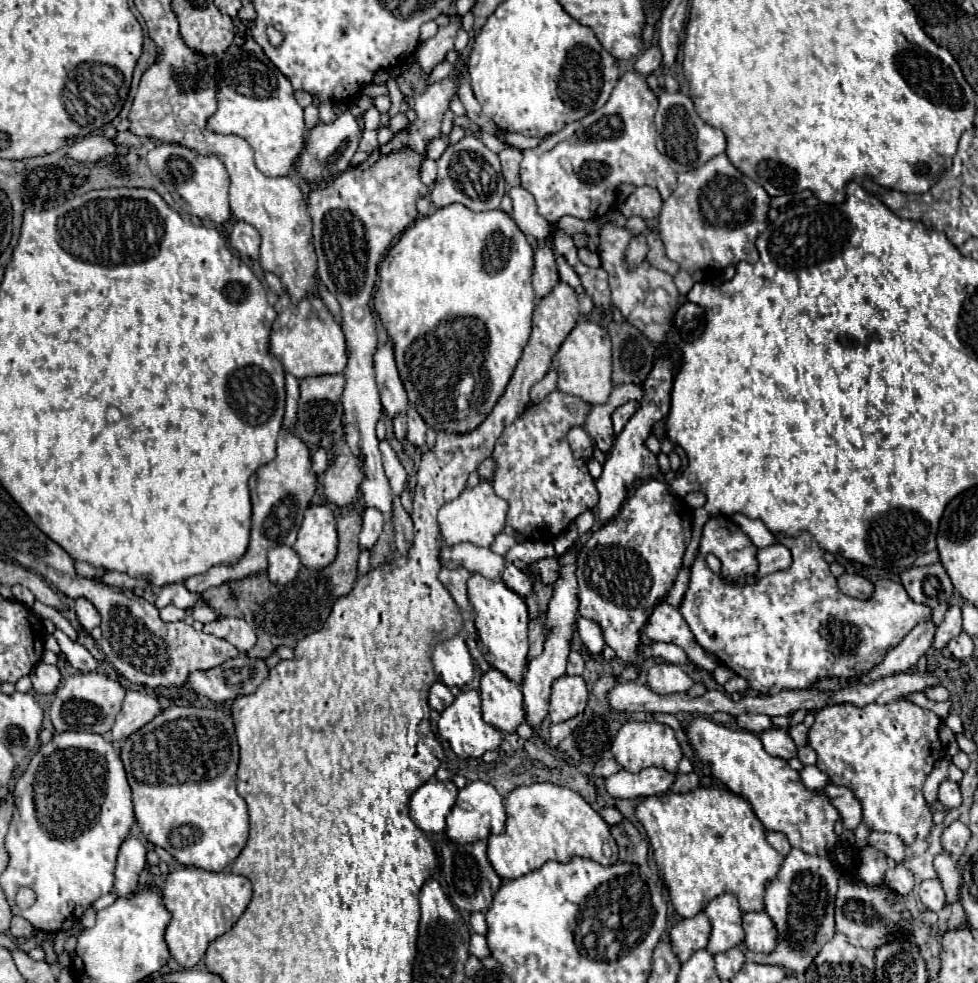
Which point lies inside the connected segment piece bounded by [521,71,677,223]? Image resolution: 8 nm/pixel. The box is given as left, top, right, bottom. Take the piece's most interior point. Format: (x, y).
(579, 176)

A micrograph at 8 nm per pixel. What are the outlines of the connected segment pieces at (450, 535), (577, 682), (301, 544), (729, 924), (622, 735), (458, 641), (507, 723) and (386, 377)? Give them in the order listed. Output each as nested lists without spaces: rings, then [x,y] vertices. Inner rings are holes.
[[[481,481],[475,487],[467,487],[457,499],[445,503],[439,509],[439,527],[441,527],[441,535],[445,539],[445,545],[451,547],[451,545],[467,541],[467,543],[473,543],[479,547],[489,547],[505,527],[507,509],[509,509],[509,503],[495,495],[491,483]]]
[[[563,675],[555,679],[551,689],[551,705],[549,705],[551,723],[561,723],[583,713],[587,705],[587,697],[589,693],[583,677]]]
[[[311,505],[305,511],[295,551],[305,567],[319,569],[329,565],[337,555],[337,523],[329,505]]]
[[[723,893],[717,899],[713,899],[705,915],[711,919],[711,937],[707,951],[717,955],[723,951],[729,951],[737,947],[745,939],[745,931],[741,929],[741,917],[743,911],[739,909],[739,901],[733,893]]]
[[[627,721],[617,731],[613,745],[611,745],[611,751],[613,751],[615,761],[631,773],[639,773],[639,771],[653,767],[653,765],[663,767],[667,771],[677,771],[677,765],[683,757],[673,729],[669,725],[663,725],[663,723],[657,723],[657,721],[651,721],[651,723],[647,723],[647,721]]]
[[[461,637],[443,641],[433,651],[433,669],[447,687],[463,687],[473,679],[473,663]]]
[[[489,669],[487,673],[483,673],[481,677],[481,713],[483,719],[487,723],[491,723],[493,727],[497,727],[499,731],[509,731],[515,733],[515,727],[519,723],[523,723],[523,693],[521,687],[515,685],[513,681],[509,681],[501,671],[497,669]]]
[[[387,341],[385,345],[381,345],[375,351],[375,375],[377,375],[377,385],[379,385],[383,409],[391,417],[395,417],[397,413],[405,413],[409,403],[407,403],[407,393],[403,389],[401,377],[397,373],[391,341]]]

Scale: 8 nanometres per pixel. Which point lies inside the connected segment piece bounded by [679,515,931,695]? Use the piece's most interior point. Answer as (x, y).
(803, 628)

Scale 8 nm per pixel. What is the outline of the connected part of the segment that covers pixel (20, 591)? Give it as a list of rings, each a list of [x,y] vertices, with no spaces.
[[[13,585],[11,591],[13,591],[13,595],[15,595],[17,601],[21,601],[21,603],[25,603],[25,605],[33,605],[33,601],[35,601],[33,593],[31,593],[29,589],[25,589],[23,585]]]

